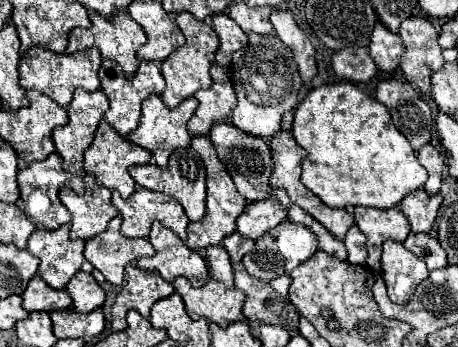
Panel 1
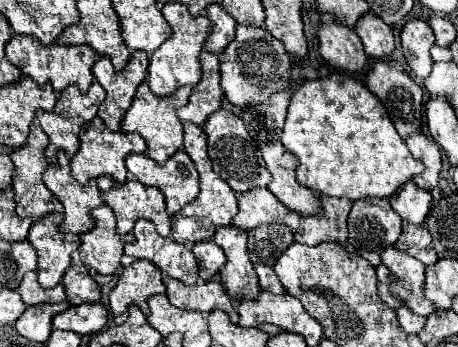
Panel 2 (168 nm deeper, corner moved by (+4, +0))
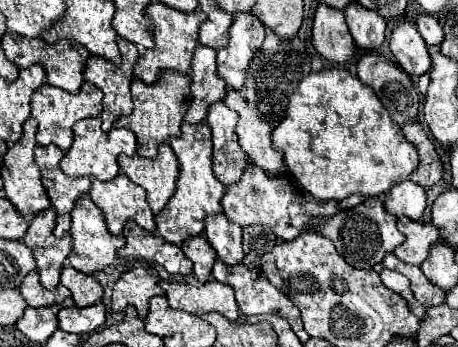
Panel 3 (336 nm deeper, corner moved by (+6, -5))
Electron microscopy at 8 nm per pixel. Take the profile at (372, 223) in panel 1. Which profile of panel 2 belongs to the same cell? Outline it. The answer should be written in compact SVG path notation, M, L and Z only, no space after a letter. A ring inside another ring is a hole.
M386 198L356 200L352 204L352 212L348 216L348 240L374 268L380 266L380 252L394 246L400 232L402 220Z

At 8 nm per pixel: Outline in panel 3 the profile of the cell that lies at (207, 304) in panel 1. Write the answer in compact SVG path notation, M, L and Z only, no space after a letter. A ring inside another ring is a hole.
M210 279L202 285L162 281L162 289L166 291L168 303L174 309L200 315L200 317L210 311L218 311L230 321L236 321L240 315L238 303L234 299L234 289L216 279Z

